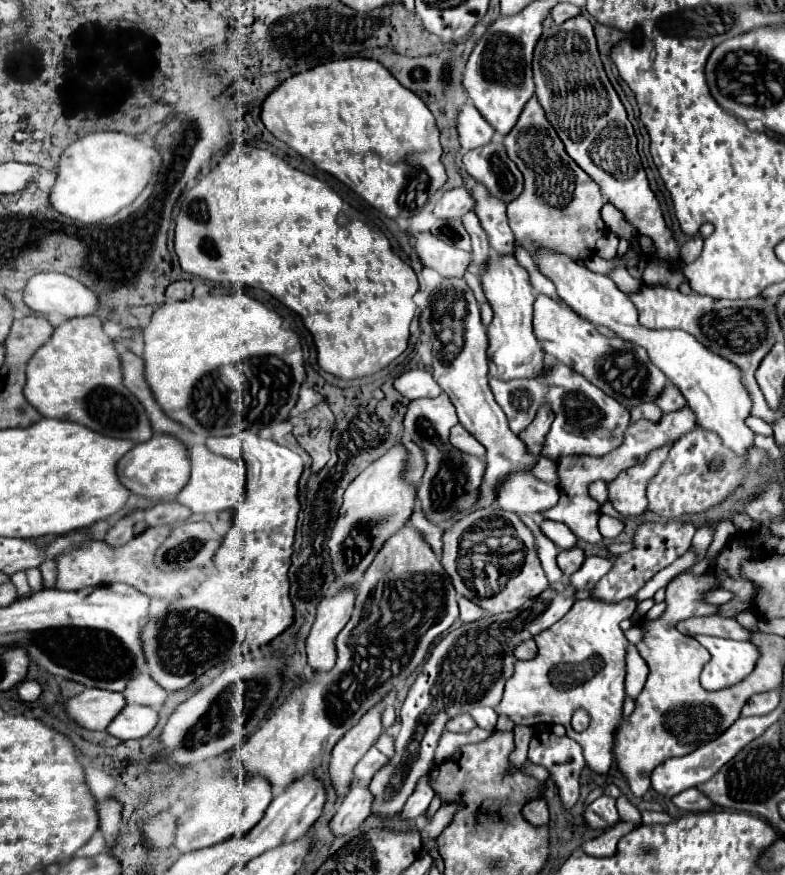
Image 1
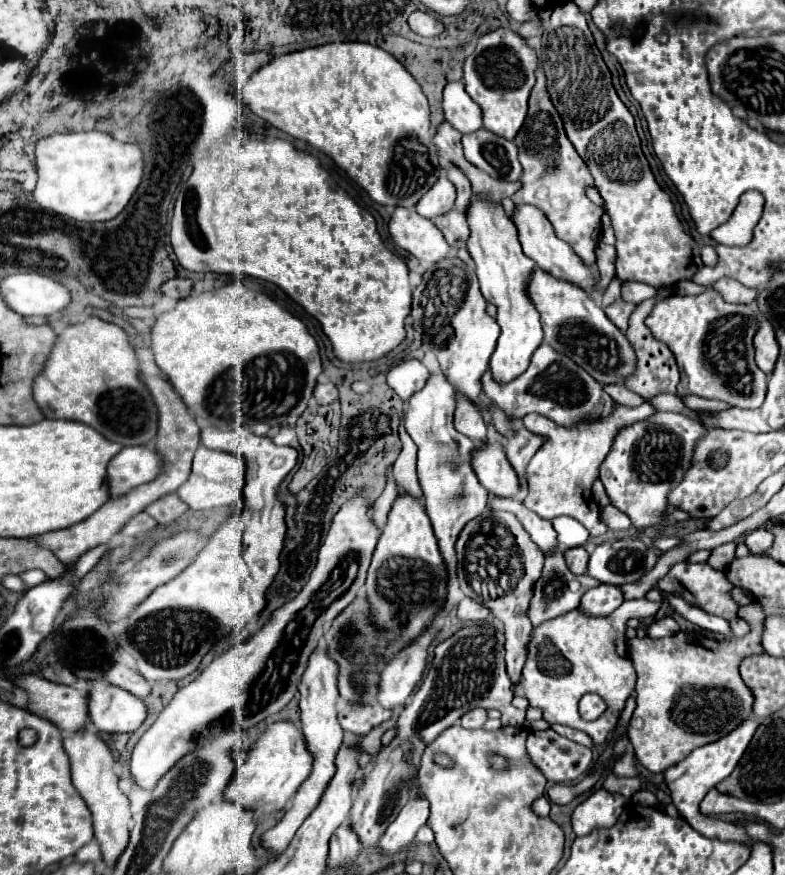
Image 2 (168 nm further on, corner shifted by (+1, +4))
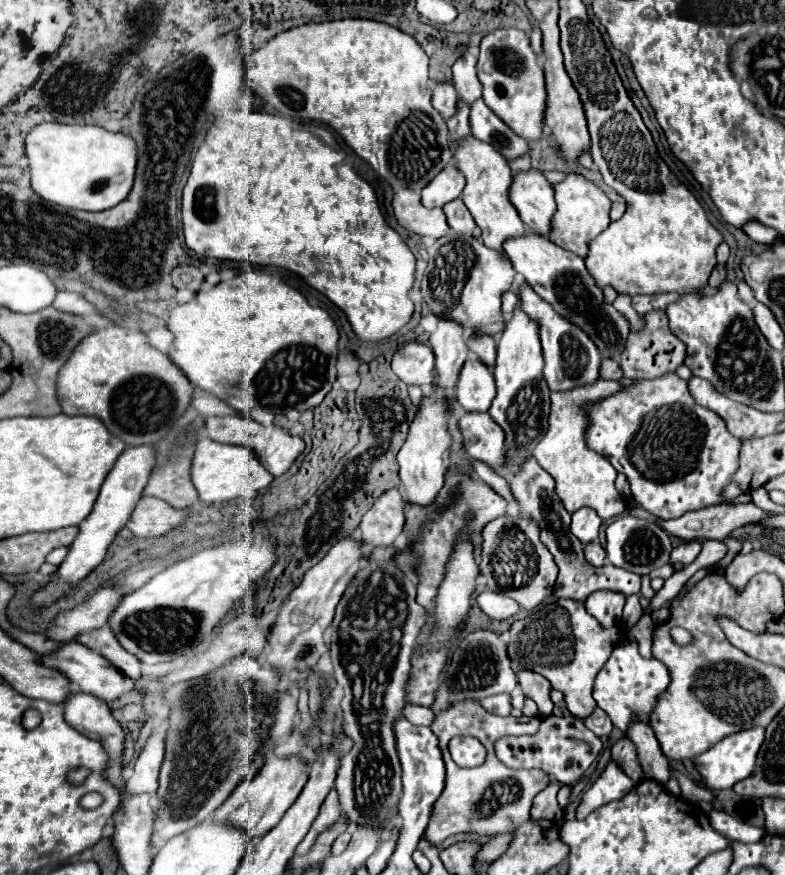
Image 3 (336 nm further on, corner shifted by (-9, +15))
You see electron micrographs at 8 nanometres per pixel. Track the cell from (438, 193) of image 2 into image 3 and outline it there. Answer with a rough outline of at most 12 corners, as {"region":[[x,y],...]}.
{"region":[[448,164],[424,190],[426,208],[444,206],[464,190],[464,176]]}

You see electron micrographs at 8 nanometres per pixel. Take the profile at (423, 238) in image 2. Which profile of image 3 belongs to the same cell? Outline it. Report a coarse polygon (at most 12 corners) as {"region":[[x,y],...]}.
{"region":[[396,192],[392,208],[400,226],[438,240],[450,230],[442,208],[424,208],[420,194]]}

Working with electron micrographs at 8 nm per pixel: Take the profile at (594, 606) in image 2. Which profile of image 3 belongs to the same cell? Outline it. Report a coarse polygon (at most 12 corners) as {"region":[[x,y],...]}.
{"region":[[598,590],[584,606],[602,626],[622,622],[622,592]]}

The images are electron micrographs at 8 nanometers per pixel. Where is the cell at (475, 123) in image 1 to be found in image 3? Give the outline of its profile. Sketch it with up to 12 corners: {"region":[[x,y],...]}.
{"region":[[464,54],[452,66],[452,84],[464,104],[482,98],[476,56]]}

